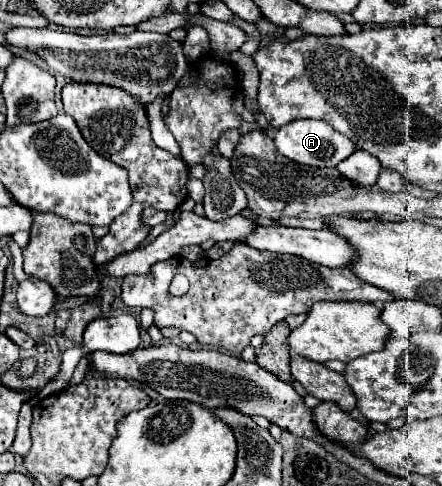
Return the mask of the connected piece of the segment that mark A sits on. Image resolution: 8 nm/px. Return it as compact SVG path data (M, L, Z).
M297 119L283 125L275 133L275 147L281 155L289 157L291 161L301 165L311 165L311 167L337 167L343 159L347 159L355 151L351 139L343 137L329 123L315 121L315 119Z

